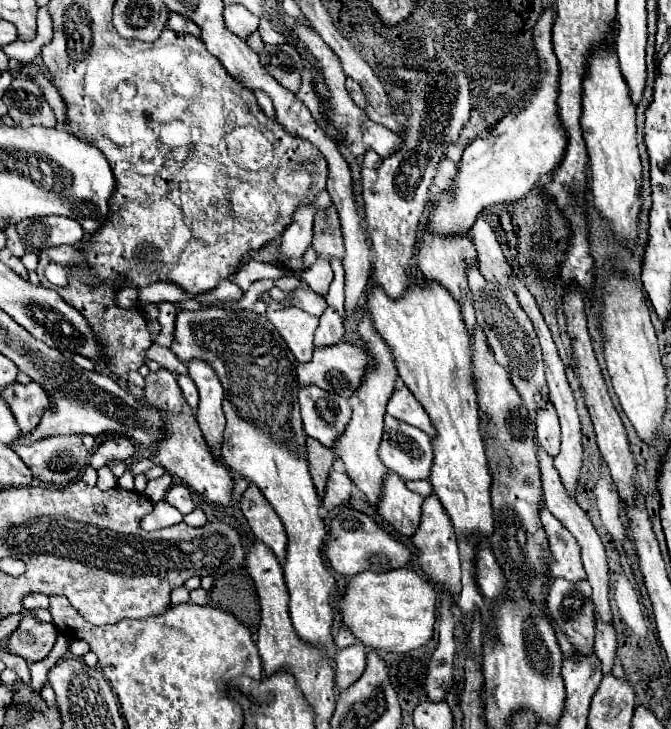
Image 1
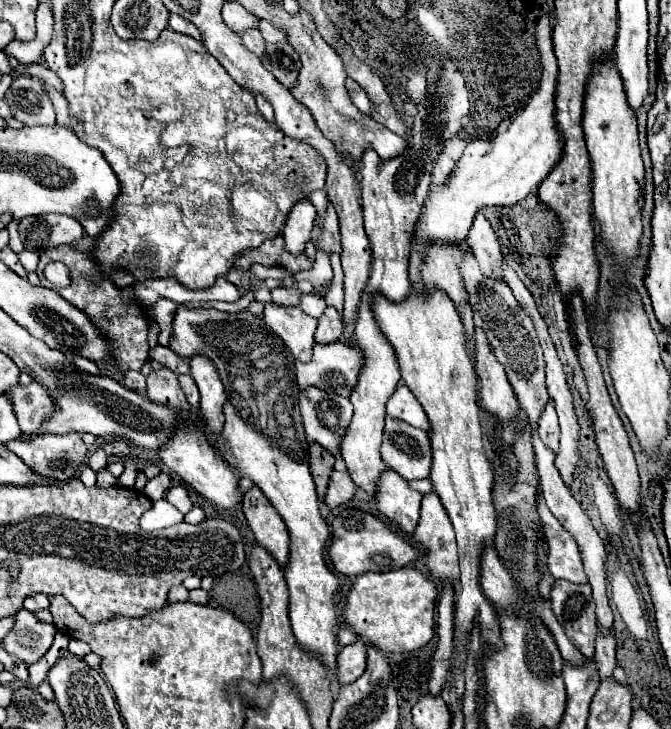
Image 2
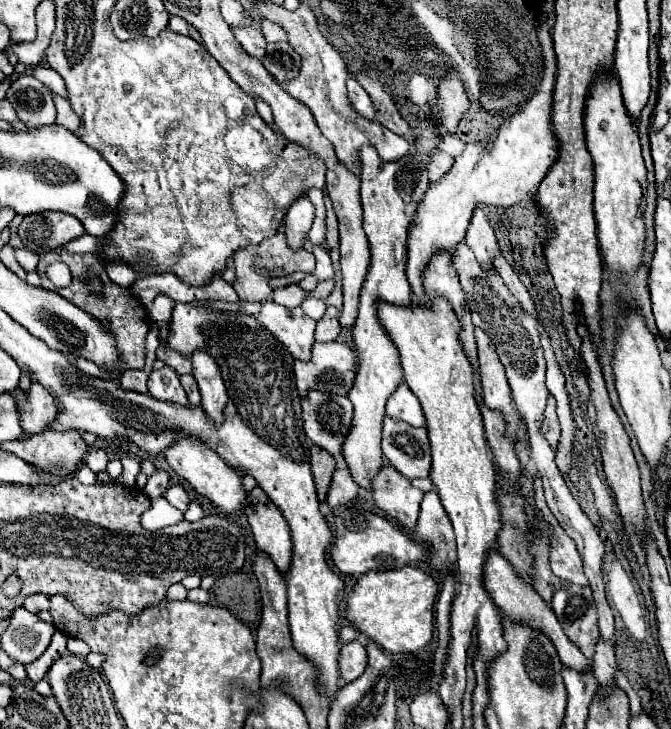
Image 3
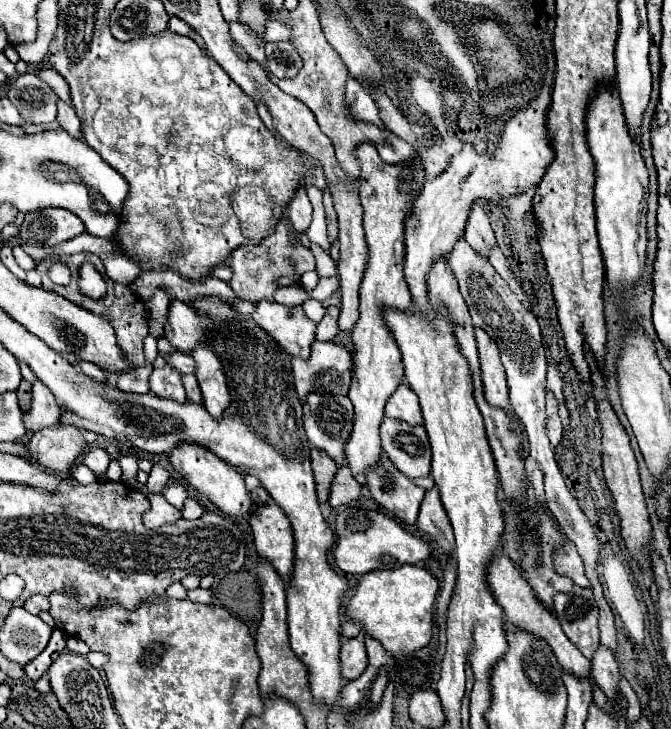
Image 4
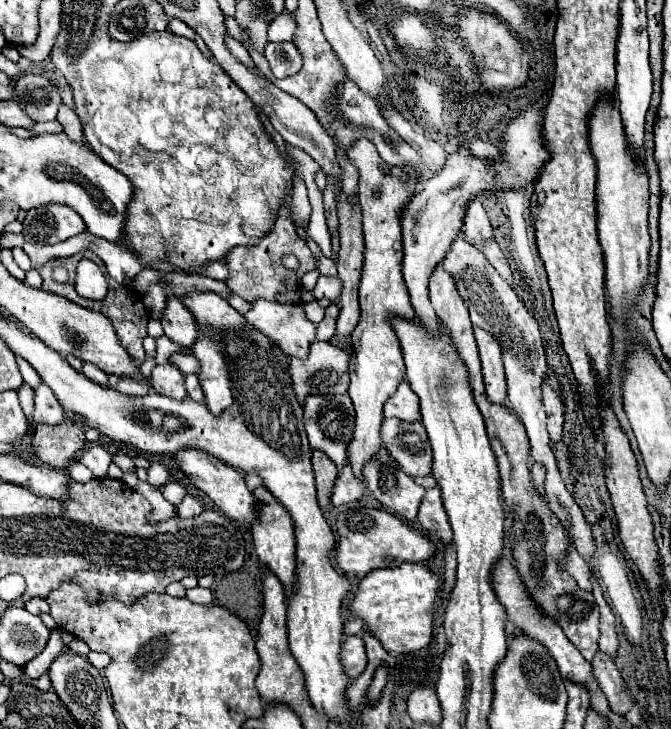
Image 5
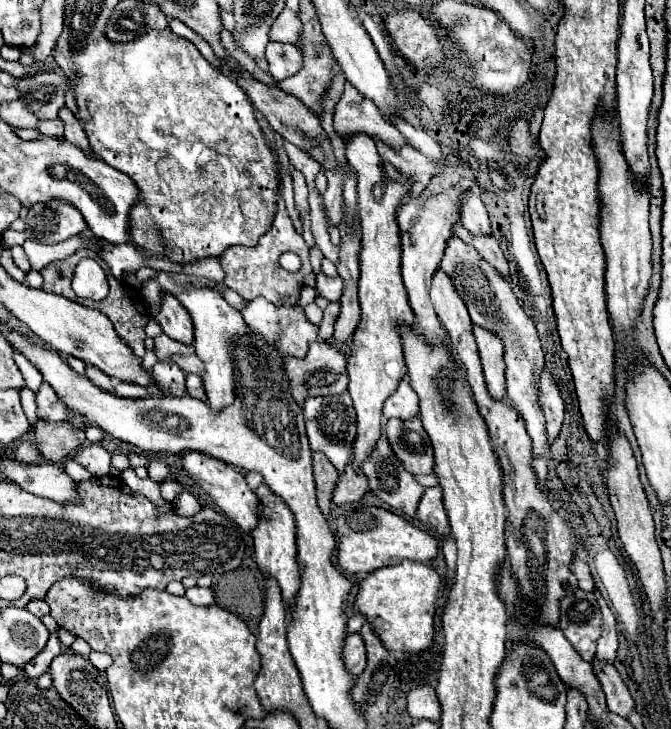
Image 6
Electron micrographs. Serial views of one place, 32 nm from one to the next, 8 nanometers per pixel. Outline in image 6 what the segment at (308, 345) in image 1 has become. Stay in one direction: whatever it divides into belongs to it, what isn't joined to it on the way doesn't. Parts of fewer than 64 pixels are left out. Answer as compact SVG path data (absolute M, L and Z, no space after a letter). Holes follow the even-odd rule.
M254 298L242 306L240 314L252 332L258 332L270 346L278 348L286 356L302 358L308 352L308 344L318 340L318 326L306 320L304 310L300 306L276 308L274 304L268 304L268 300L264 298Z

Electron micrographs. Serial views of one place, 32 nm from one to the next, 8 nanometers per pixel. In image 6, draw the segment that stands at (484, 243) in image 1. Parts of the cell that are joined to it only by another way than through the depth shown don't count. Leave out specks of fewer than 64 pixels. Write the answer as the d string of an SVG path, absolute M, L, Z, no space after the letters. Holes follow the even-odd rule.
M470 188L460 198L460 222L476 234L490 234L490 220L486 206L482 204L480 192L476 188Z

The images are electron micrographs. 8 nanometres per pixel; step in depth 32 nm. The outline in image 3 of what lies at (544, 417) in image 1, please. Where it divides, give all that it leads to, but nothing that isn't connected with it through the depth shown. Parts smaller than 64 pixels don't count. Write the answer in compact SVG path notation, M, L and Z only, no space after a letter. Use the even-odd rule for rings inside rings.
M548 396L542 432L544 432L546 440L552 444L552 448L556 448L558 440L560 440L560 422L558 422L558 416L556 416L556 400L552 396Z

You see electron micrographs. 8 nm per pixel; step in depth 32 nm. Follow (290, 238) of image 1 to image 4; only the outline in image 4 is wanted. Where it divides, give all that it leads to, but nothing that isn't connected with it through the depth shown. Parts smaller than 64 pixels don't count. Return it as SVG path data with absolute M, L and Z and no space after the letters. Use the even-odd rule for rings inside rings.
M300 186L288 204L288 222L292 224L292 230L294 230L292 240L298 240L298 236L306 232L310 218L312 218L312 204L306 196L306 188Z

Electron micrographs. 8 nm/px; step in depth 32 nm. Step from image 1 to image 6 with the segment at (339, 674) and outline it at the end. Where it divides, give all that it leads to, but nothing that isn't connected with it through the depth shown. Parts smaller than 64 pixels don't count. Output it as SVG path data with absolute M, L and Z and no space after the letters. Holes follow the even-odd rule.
M358 632L346 636L344 662L346 662L348 670L352 672L352 676L360 676L366 668L366 648L364 648L364 640Z

